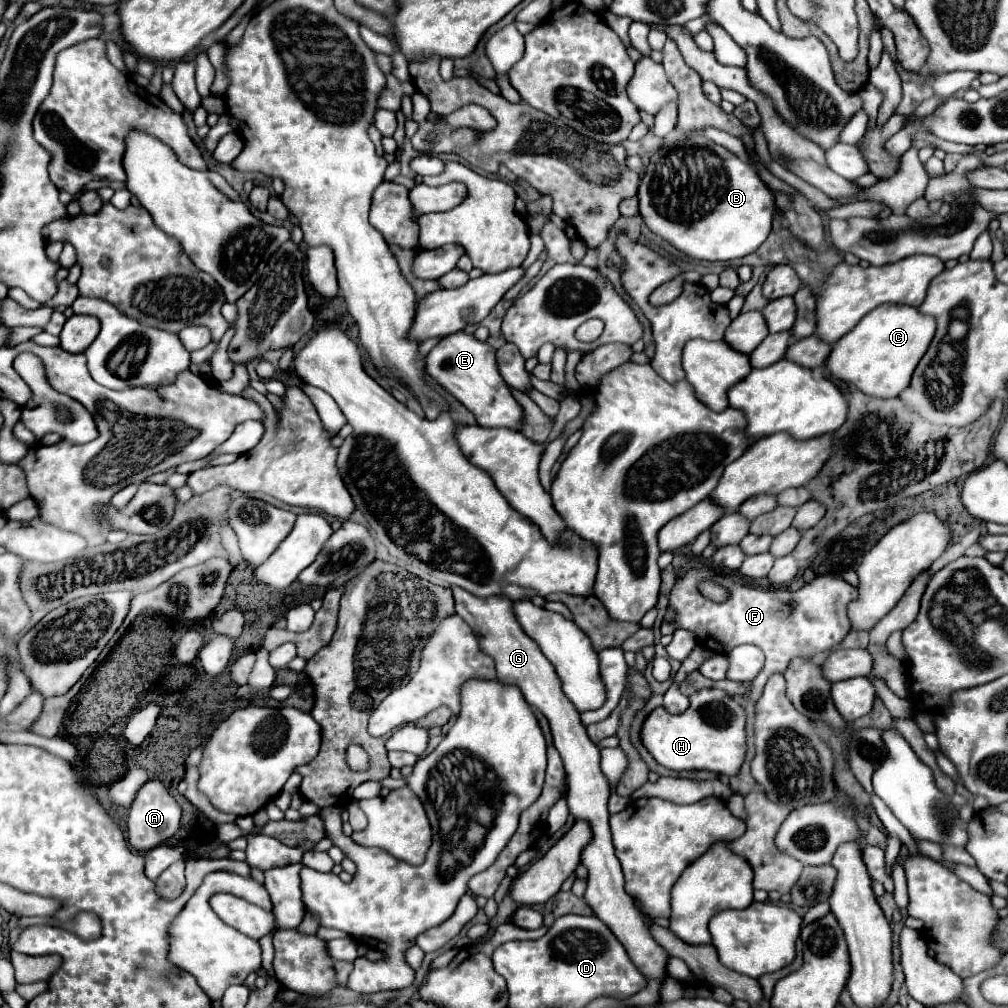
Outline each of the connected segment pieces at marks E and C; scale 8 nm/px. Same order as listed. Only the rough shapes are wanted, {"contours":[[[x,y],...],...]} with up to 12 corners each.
{"contours":[[[463,331],[425,357],[425,371],[481,427],[521,431],[523,409],[495,349]],[[885,303],[837,341],[835,379],[897,397],[937,331]]]}

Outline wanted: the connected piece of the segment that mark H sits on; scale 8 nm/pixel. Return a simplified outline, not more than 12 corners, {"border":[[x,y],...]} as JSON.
{"border":[[701,689],[653,709],[641,743],[673,771],[735,775],[745,711]]}

